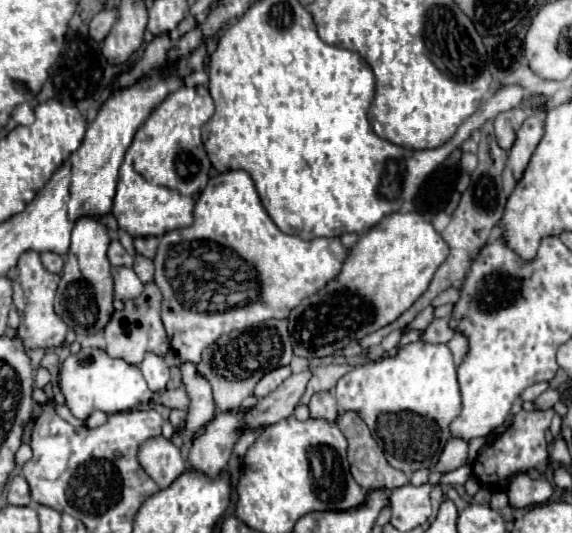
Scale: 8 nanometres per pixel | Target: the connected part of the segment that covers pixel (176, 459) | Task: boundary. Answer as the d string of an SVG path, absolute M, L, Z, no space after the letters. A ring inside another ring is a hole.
M154 436L142 442L138 450L138 462L144 472L156 484L160 484L160 488L168 488L186 470L180 448L176 448L164 436Z

